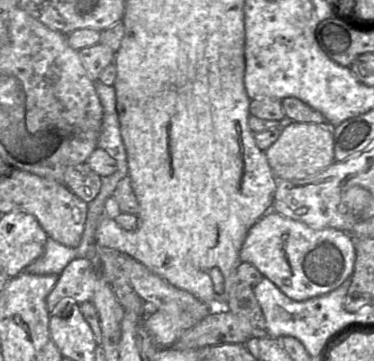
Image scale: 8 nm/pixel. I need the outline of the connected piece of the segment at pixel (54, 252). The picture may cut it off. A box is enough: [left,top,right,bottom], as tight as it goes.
[24,237,79,275]

